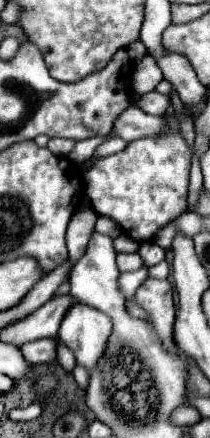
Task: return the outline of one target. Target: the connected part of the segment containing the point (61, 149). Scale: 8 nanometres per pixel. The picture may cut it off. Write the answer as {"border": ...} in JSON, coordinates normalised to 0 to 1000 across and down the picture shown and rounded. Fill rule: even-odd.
{"border":[[[243,315],[224,329],[229,340],[271,356],[319,356],[348,340],[357,322],[338,317]]]}

